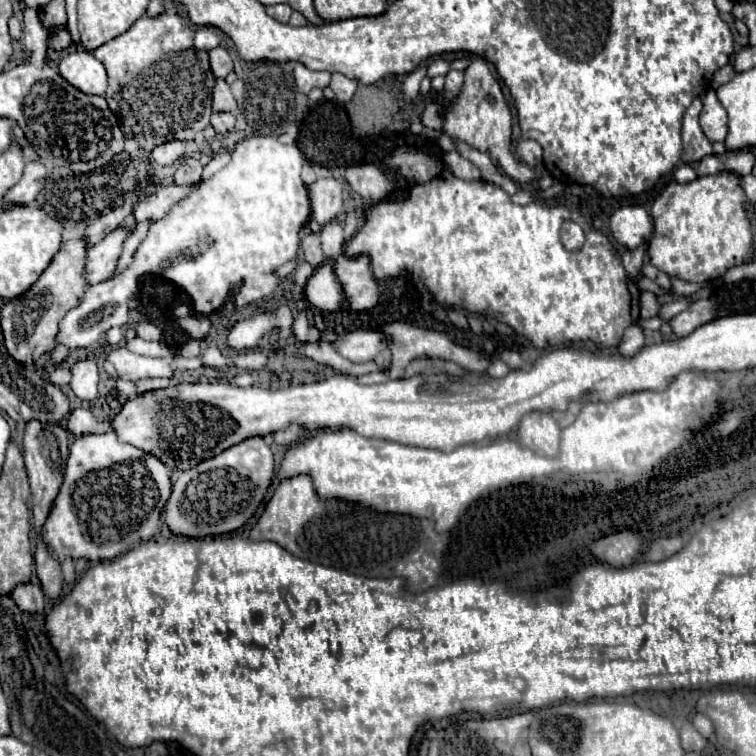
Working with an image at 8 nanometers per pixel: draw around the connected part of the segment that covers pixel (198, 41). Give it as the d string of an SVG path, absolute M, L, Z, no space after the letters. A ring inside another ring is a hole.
M198 27L196 37L194 37L194 47L196 49L214 49L220 45L220 35L214 27Z

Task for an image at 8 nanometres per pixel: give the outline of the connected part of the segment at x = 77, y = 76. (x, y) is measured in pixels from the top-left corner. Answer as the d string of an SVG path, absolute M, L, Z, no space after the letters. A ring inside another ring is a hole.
M74 51L60 59L60 75L88 95L104 95L106 69L90 51Z

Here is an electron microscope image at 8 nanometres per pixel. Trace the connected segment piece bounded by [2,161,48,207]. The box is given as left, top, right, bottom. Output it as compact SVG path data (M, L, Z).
M40 161L26 163L22 179L12 189L8 189L8 193L2 197L2 207L14 207L14 205L32 203L34 197L44 187L46 175L48 175L48 171Z

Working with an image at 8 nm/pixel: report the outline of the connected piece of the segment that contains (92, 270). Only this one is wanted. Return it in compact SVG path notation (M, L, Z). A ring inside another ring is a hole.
M118 227L110 231L100 243L88 249L88 267L84 277L88 279L88 285L100 283L114 275L118 259L122 255L124 241L128 239L130 231L126 227Z

